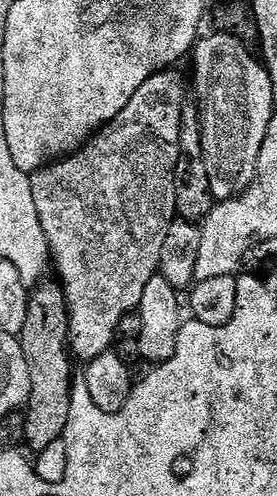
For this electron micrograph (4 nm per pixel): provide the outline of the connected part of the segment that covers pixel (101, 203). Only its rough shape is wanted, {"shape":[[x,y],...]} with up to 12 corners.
{"shape":[[175,70],[31,176],[69,350],[107,354],[177,218]]}

